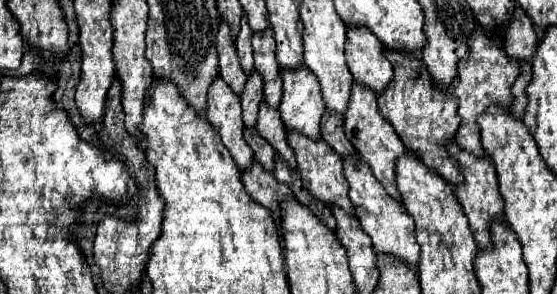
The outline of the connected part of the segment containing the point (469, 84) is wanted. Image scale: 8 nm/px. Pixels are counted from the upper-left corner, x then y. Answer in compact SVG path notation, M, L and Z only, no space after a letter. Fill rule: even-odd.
M482 28L476 30L476 34L472 34L472 42L470 42L470 56L466 60L460 60L458 66L458 76L452 82L450 94L458 100L458 116L462 118L462 124L456 132L454 142L472 152L474 156L486 158L486 150L480 144L480 126L478 126L478 118L480 114L484 114L490 106L500 106L504 110L512 108L512 84L520 74L520 64L514 58L508 58L504 54L502 48L502 36L500 34L488 34Z

